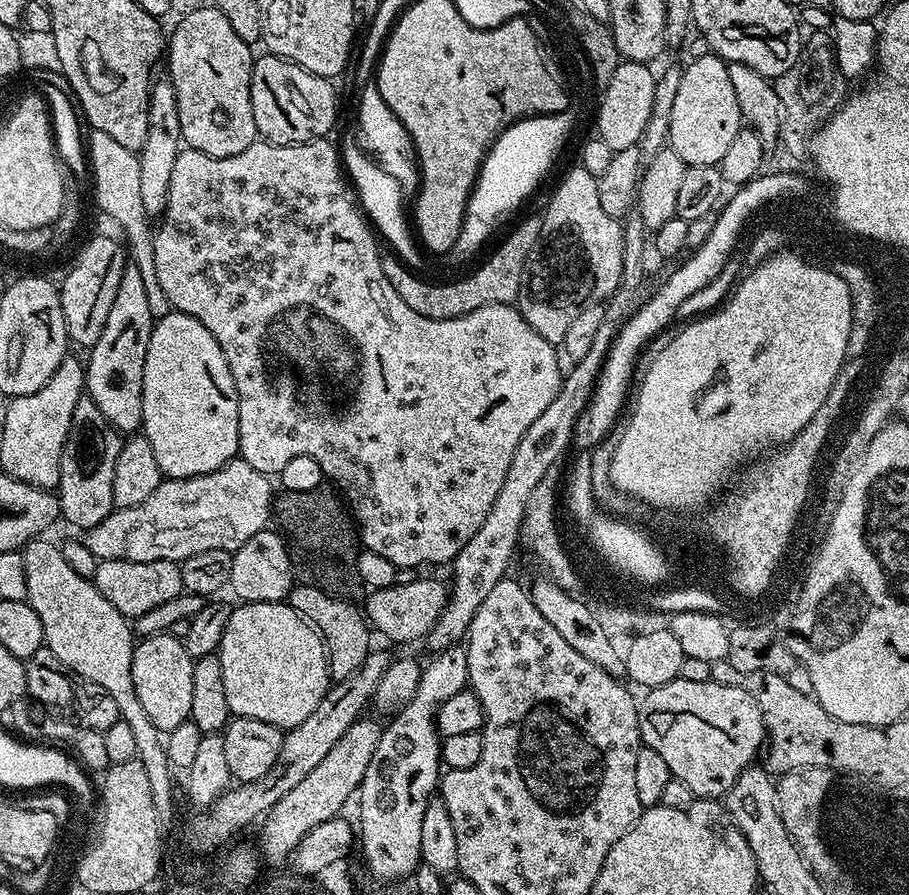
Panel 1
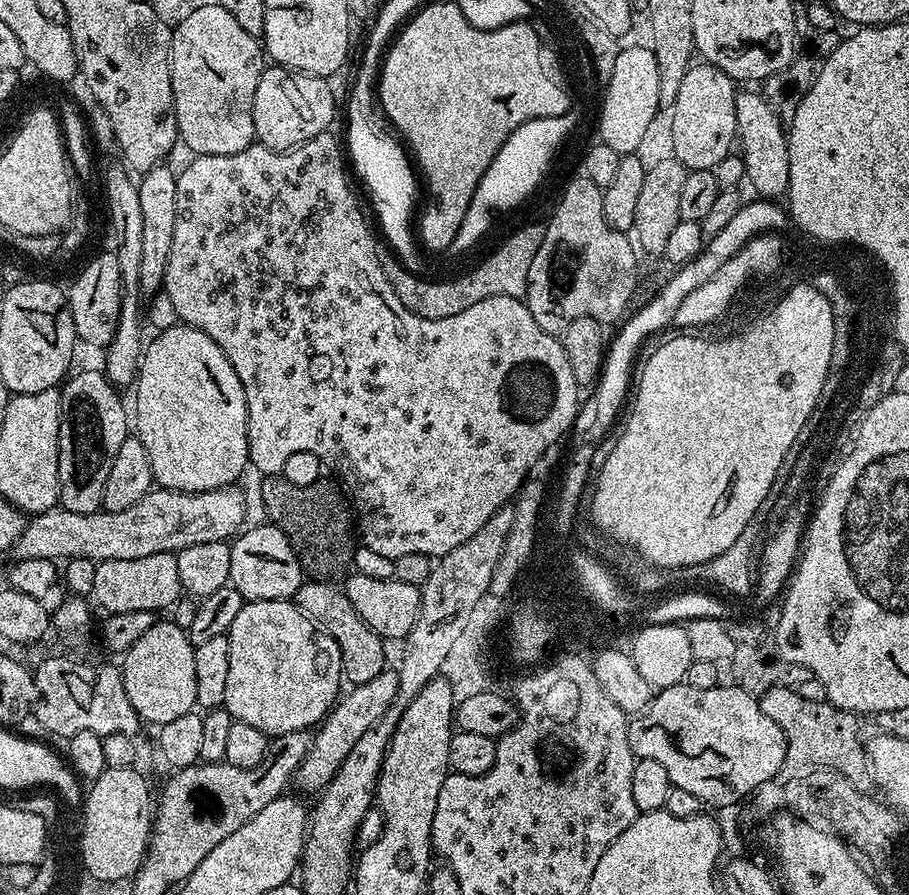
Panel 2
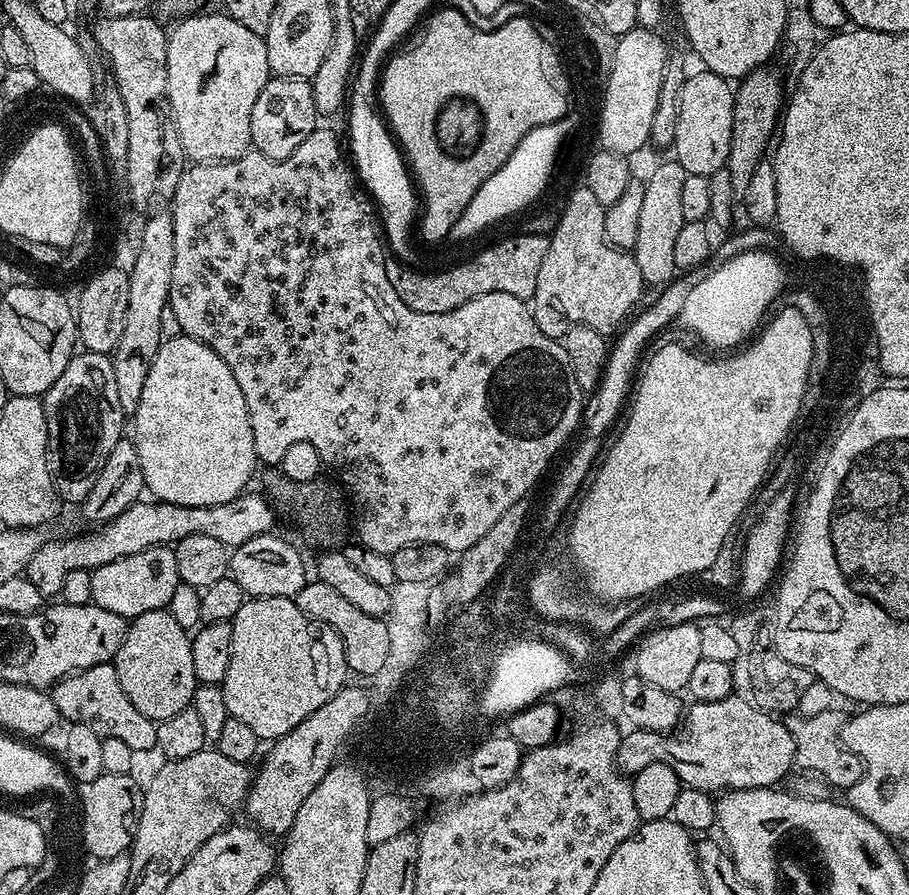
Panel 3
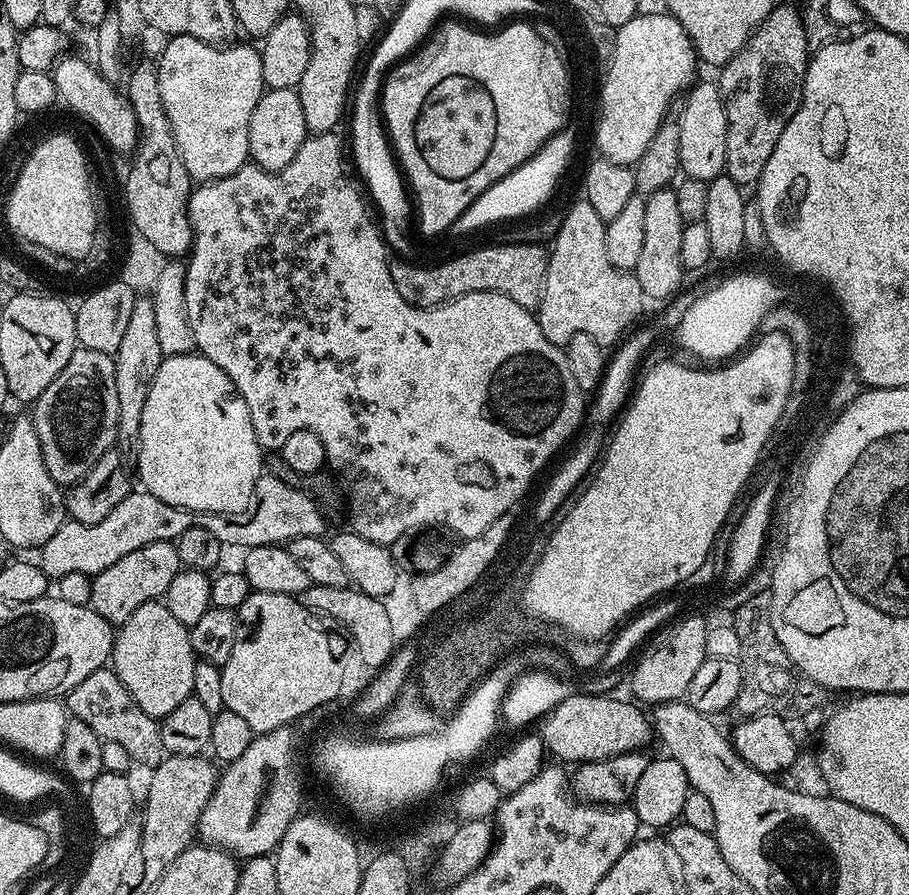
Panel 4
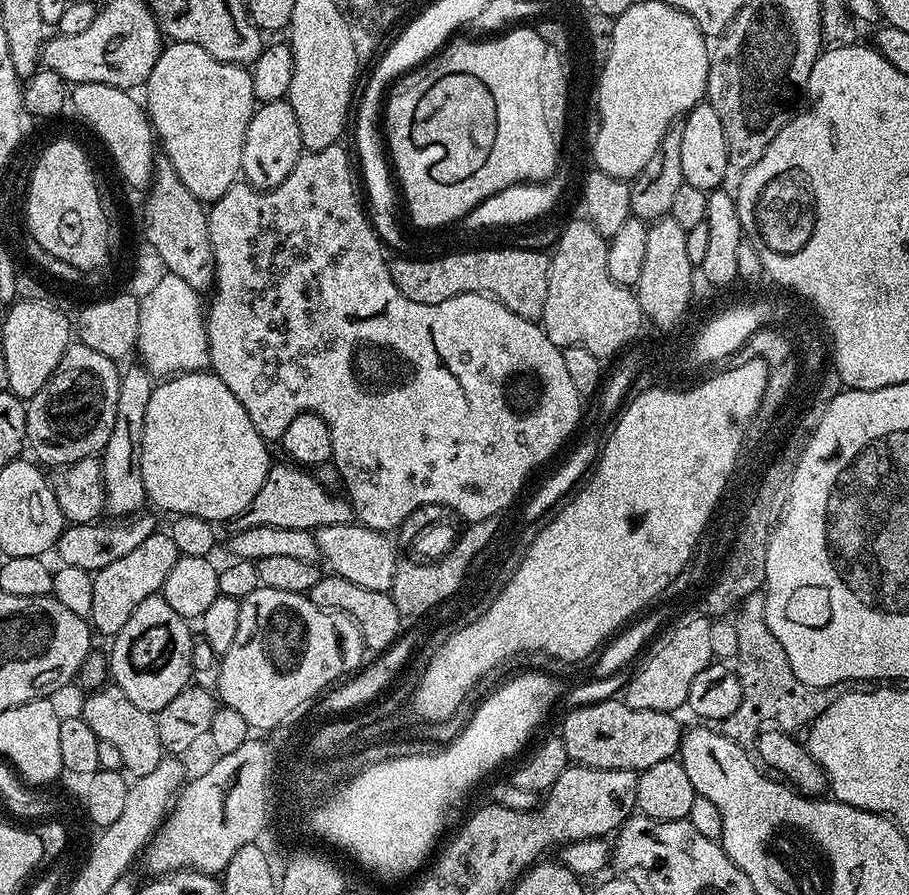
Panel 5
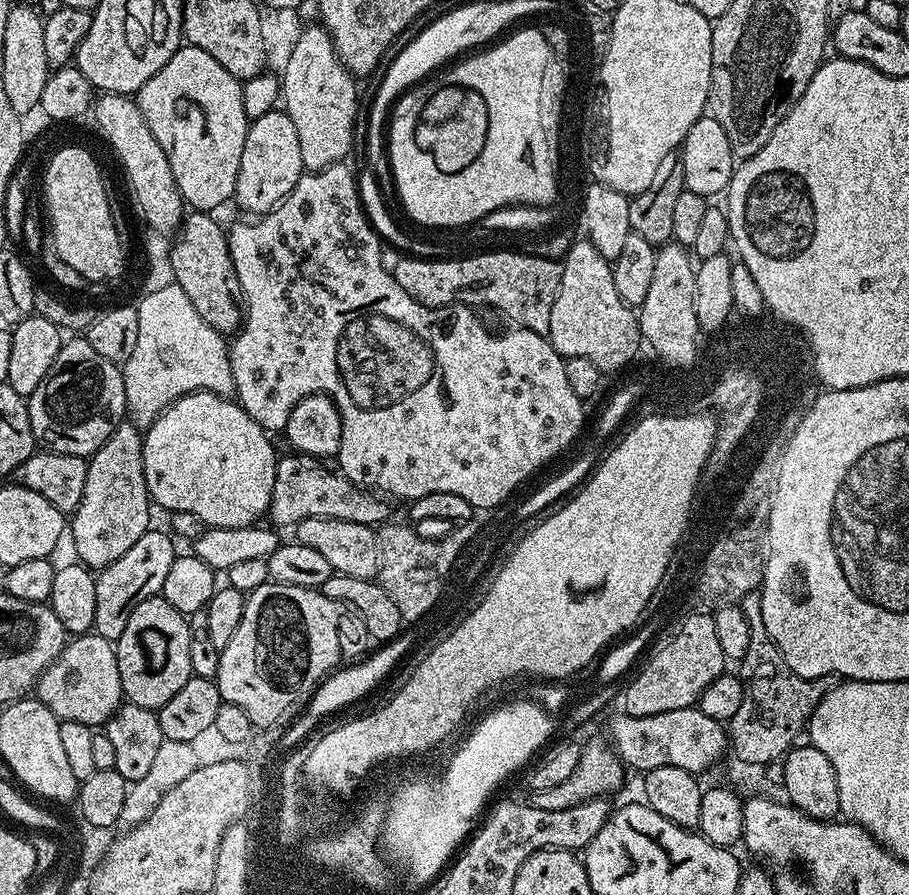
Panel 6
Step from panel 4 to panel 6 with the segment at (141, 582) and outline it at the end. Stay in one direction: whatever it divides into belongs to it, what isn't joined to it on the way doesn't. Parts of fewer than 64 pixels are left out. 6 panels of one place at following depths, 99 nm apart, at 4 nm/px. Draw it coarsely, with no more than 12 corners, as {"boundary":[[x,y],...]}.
{"boundary":[[149,530],[94,590],[95,635],[122,638],[130,614],[163,593],[178,555]]}

